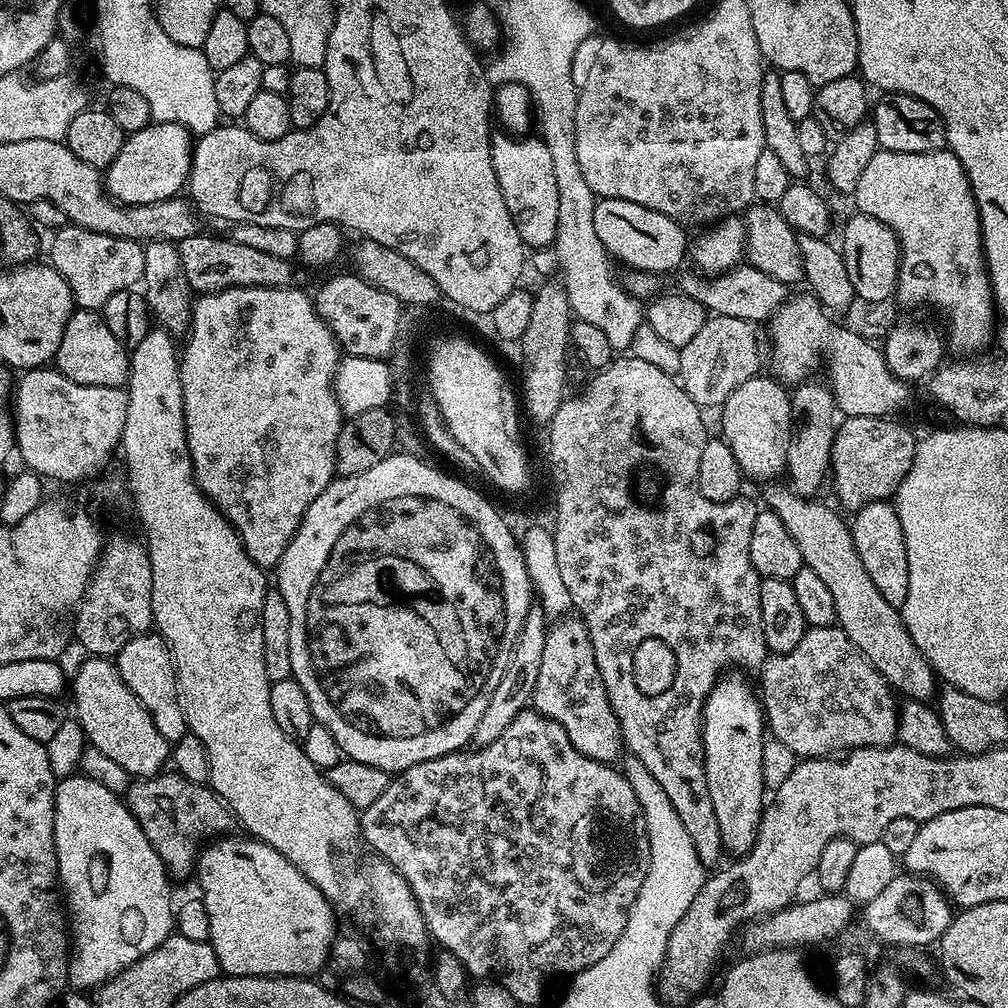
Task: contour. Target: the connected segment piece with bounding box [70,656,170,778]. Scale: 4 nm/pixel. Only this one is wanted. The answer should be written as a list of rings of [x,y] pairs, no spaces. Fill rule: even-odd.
[[[88,656],[85,661],[85,664],[77,670],[76,677],[73,680],[71,677],[70,680],[72,700],[76,703],[74,719],[84,731],[85,741],[91,747],[102,750],[102,754],[106,754],[106,758],[118,762],[118,766],[122,766],[122,770],[126,770],[129,777],[147,778],[157,775],[163,769],[160,767],[169,763],[169,740],[158,730],[158,726],[154,726],[154,718],[149,714],[146,705],[120,680],[120,671],[116,669],[115,663],[111,659],[103,656]]]

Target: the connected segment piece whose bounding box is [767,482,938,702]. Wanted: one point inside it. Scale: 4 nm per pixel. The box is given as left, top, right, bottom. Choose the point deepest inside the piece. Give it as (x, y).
(825, 540)

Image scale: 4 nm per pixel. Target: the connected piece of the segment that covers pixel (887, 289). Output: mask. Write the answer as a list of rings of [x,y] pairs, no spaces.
[[[859,210],[853,213],[844,224],[844,237],[838,240],[840,254],[846,262],[846,274],[850,274],[850,286],[854,286],[857,297],[869,302],[891,301],[900,269],[900,244],[891,228],[878,222],[878,218]]]

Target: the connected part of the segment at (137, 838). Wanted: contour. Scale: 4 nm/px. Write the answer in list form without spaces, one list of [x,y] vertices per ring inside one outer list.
[[[83,774],[65,776],[56,785],[54,846],[58,884],[70,925],[68,984],[76,990],[96,990],[173,935],[173,885],[160,855],[150,846],[127,803],[117,793],[106,790],[102,782]]]

